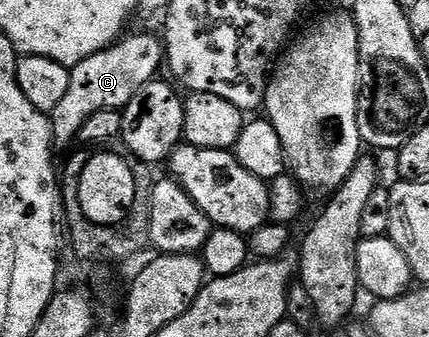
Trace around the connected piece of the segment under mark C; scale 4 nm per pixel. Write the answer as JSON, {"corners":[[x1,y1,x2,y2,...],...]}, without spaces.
{"corners":[[144,32,141,36,128,36,103,48,98,54,78,62,70,70,70,86,62,102,54,106,50,113,52,122,52,139,57,145,68,144,75,141,80,135,86,118,98,114,98,110,122,110,146,86,146,82,157,79,156,72,166,60,166,53,159,35,151,36]]}

